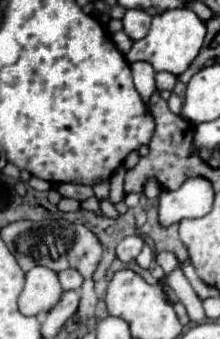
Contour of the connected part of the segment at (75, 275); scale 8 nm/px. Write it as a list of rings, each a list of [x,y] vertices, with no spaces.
[[[74,268],[62,270],[62,272],[58,274],[58,278],[60,278],[60,284],[62,284],[64,290],[78,290],[78,288],[82,286],[82,282],[84,282],[82,274],[80,274],[78,270],[74,270]]]

